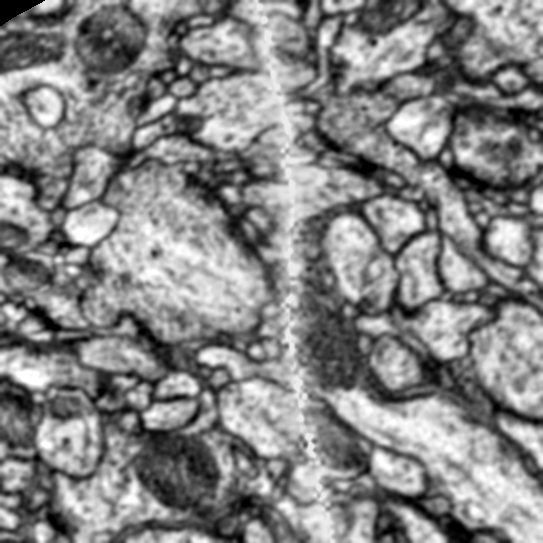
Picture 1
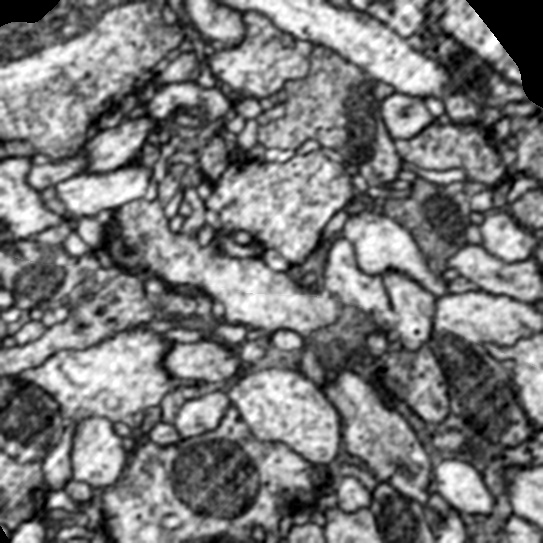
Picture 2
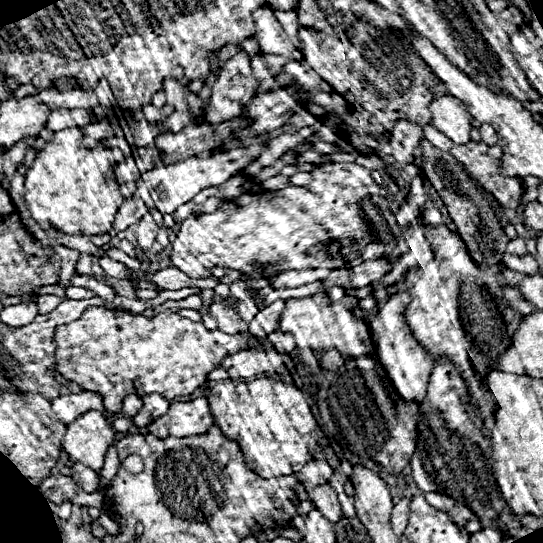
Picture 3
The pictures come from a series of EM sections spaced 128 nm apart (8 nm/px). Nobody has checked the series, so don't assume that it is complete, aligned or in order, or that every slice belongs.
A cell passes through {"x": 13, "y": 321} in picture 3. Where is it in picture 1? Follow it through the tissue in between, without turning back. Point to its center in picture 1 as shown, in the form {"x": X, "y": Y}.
{"x": 16, "y": 313}

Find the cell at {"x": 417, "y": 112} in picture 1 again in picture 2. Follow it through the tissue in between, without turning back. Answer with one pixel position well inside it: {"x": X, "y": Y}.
{"x": 404, "y": 117}

